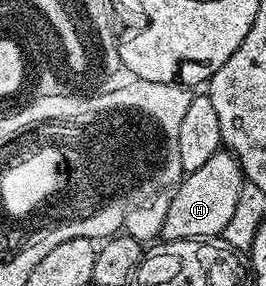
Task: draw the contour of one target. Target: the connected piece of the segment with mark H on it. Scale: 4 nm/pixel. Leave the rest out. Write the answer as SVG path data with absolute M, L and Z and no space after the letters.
M222 151L211 155L206 165L199 167L199 171L188 174L172 190L170 207L167 208L167 217L160 236L166 241L200 241L206 237L221 237L239 201L242 184L241 165L232 153Z

